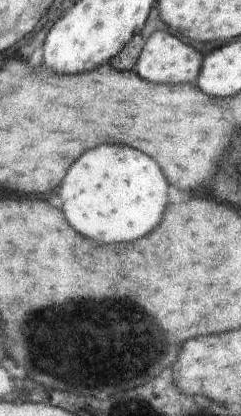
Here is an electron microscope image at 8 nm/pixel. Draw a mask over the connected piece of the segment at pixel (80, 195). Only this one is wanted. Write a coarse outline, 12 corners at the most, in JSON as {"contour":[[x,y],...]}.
{"contour":[[127,146],[81,154],[59,190],[99,242],[149,234],[169,204],[159,164]]}

